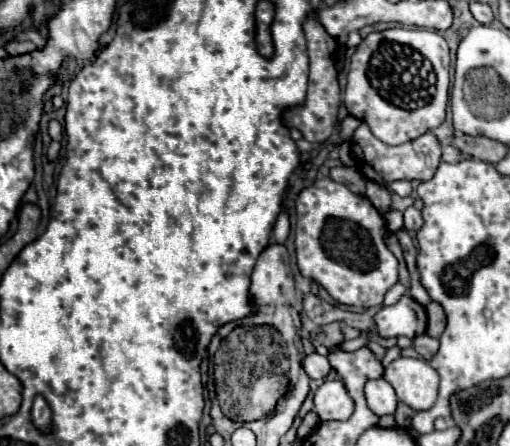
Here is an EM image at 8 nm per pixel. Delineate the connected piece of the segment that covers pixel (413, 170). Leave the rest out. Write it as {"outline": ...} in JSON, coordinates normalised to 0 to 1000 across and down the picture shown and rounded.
{"outline":[[[706,276],[706,285],[694,294],[690,307],[690,343],[698,352],[698,361],[706,365],[702,379],[725,401],[737,406],[745,415],[765,415],[776,401],[796,401],[796,406],[839,406],[851,397],[859,370],[867,365],[867,325],[859,316],[859,307],[851,298],[831,298],[820,312],[796,316],[788,325],[753,325],[745,312],[737,312],[729,303],[729,294],[722,289],[722,280]]]}

